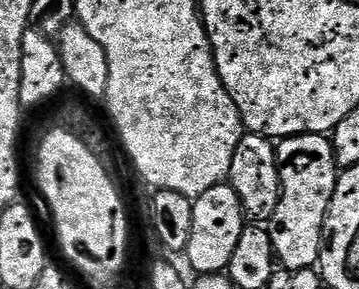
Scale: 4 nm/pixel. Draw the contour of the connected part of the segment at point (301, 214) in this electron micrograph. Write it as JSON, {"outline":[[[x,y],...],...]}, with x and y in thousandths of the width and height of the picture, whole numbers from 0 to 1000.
{"outline":[[[827,464],[811,478],[783,481],[772,495],[774,592],[786,626],[780,706],[769,706],[769,734],[752,751],[747,792],[763,889],[799,941],[883,924],[886,889],[897,869],[908,751],[925,706],[930,654],[942,633],[947,578],[930,536],[930,495],[905,464]]]}

